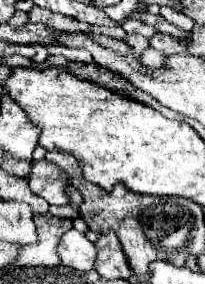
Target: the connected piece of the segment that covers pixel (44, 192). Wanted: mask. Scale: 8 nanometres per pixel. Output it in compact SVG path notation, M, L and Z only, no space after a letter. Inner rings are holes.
M46 160L32 162L28 186L36 196L44 198L48 204L56 204L56 206L68 204L68 198L64 198L66 184L68 184L68 180L64 178L64 172L58 170L54 164L50 164Z

